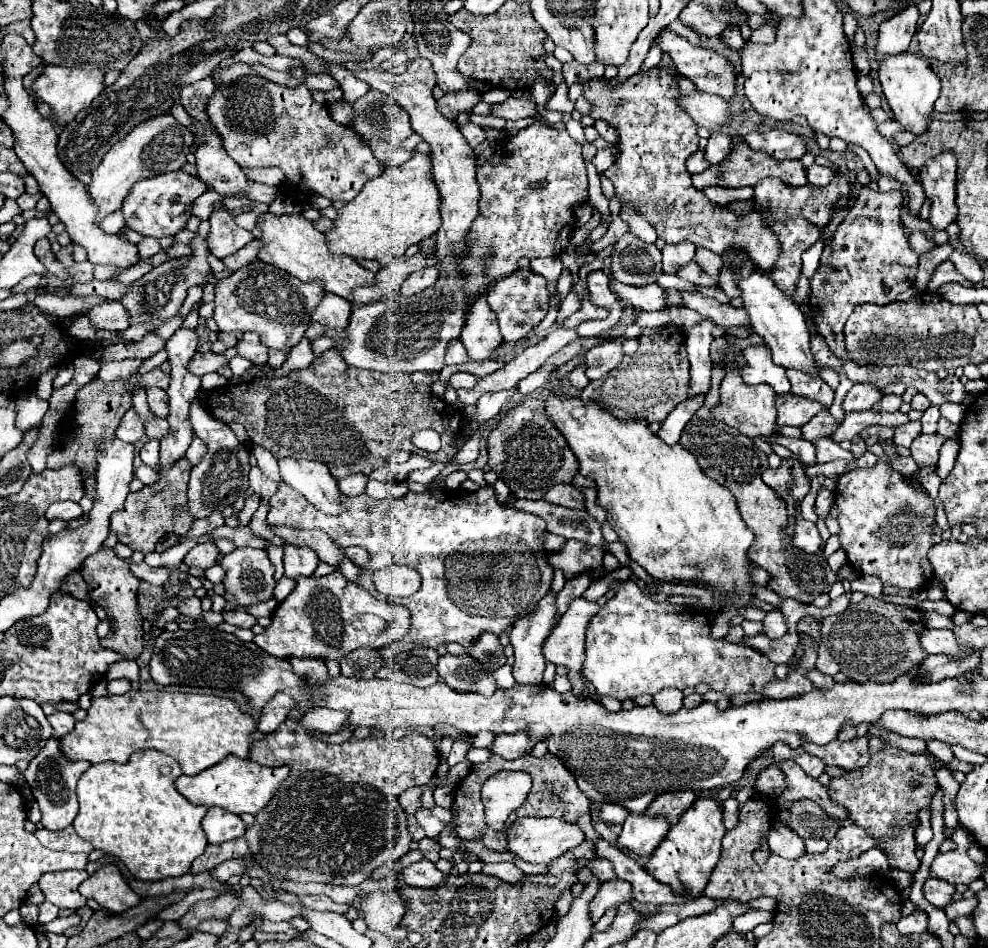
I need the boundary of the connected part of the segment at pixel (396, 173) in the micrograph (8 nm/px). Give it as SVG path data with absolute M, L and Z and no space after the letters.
M414 152L406 164L386 168L378 178L370 180L352 202L346 202L346 206L338 210L334 230L326 232L330 252L336 256L377 260L382 266L402 262L405 260L402 254L410 244L432 238L440 228L440 202L440 192L432 176L432 156Z

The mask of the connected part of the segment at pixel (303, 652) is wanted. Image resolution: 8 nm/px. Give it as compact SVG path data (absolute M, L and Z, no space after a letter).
M334 570L322 578L298 578L296 588L278 604L266 632L254 636L254 644L276 658L320 658L340 662L356 648L384 648L404 638L412 628L412 616L404 606L374 598L368 590Z

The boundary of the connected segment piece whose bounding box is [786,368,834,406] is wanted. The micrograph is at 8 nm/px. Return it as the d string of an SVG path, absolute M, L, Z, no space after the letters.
M788 368L786 374L788 374L788 380L792 382L794 394L806 396L806 398L816 400L824 406L832 404L834 390L818 374L808 374L808 372L802 372L802 370L796 370L796 368Z

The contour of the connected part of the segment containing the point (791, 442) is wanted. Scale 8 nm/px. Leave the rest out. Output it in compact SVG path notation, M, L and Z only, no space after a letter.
M774 434L772 438L766 438L766 442L778 442L778 444L782 444L782 446L796 454L805 465L813 465L816 463L815 447L807 440L780 436L780 434L776 436Z

